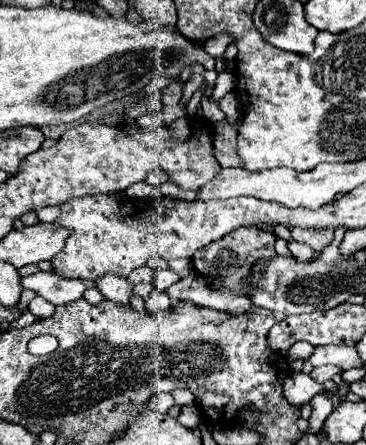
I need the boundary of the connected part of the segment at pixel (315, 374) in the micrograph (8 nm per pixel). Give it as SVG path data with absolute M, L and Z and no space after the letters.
M319 366L319 368L313 368L311 378L317 380L317 382L325 382L325 380L333 378L337 372L343 372L343 370L337 368L337 366Z

